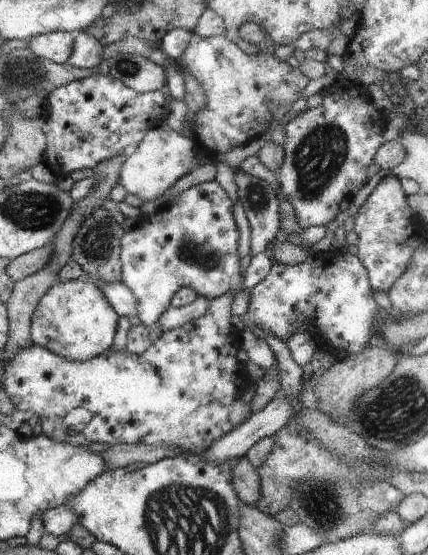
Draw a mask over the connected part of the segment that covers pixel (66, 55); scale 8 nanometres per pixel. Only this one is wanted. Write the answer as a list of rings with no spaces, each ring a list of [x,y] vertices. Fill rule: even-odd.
[[[63,31],[40,34],[29,41],[27,48],[40,59],[65,64],[72,55],[74,38],[74,33]]]

